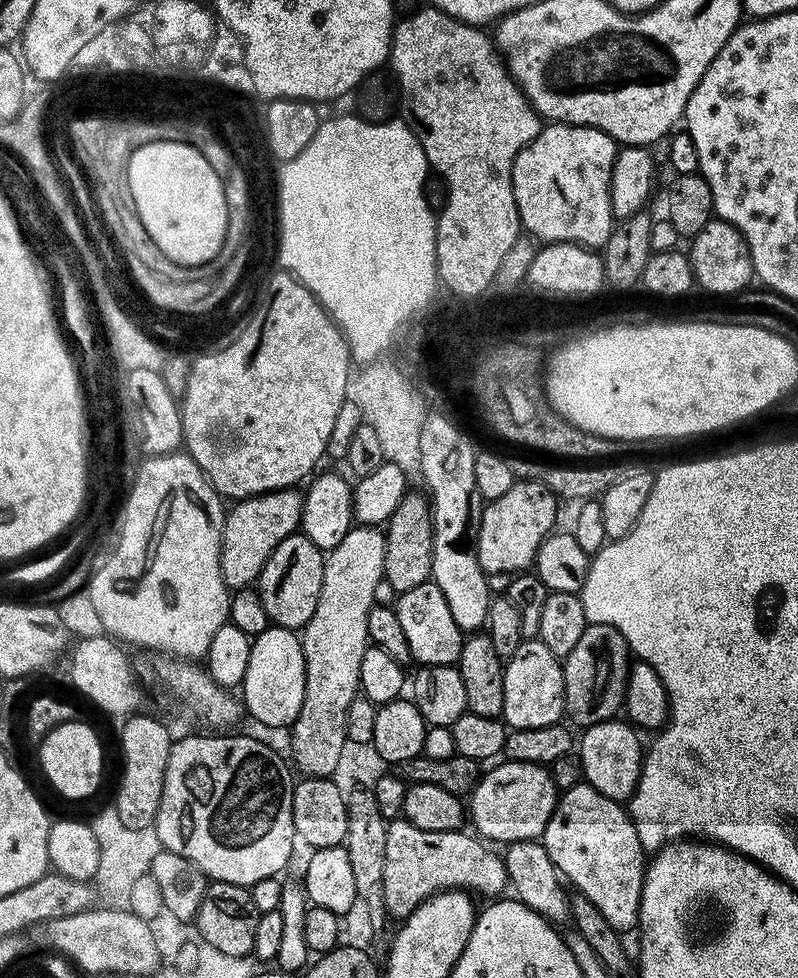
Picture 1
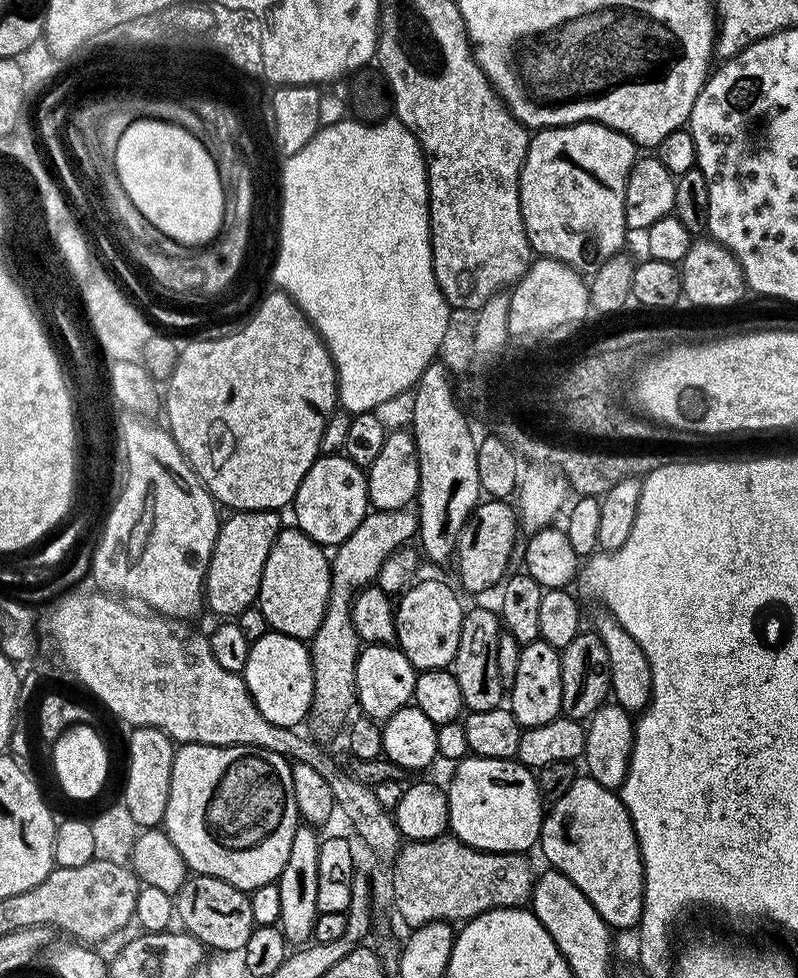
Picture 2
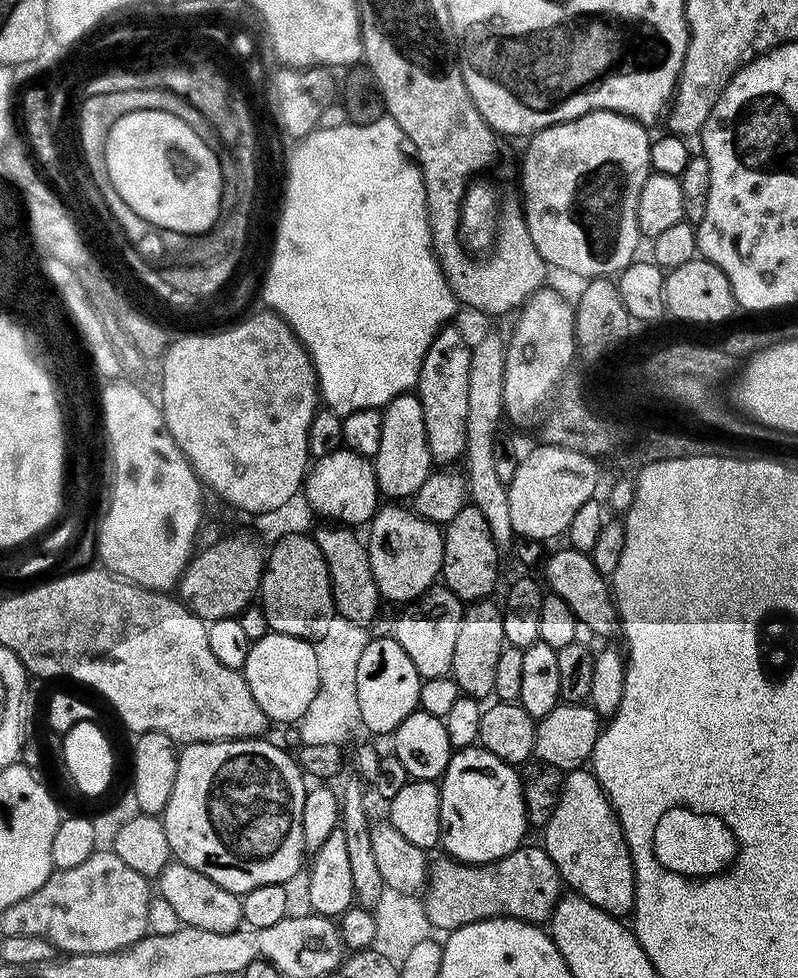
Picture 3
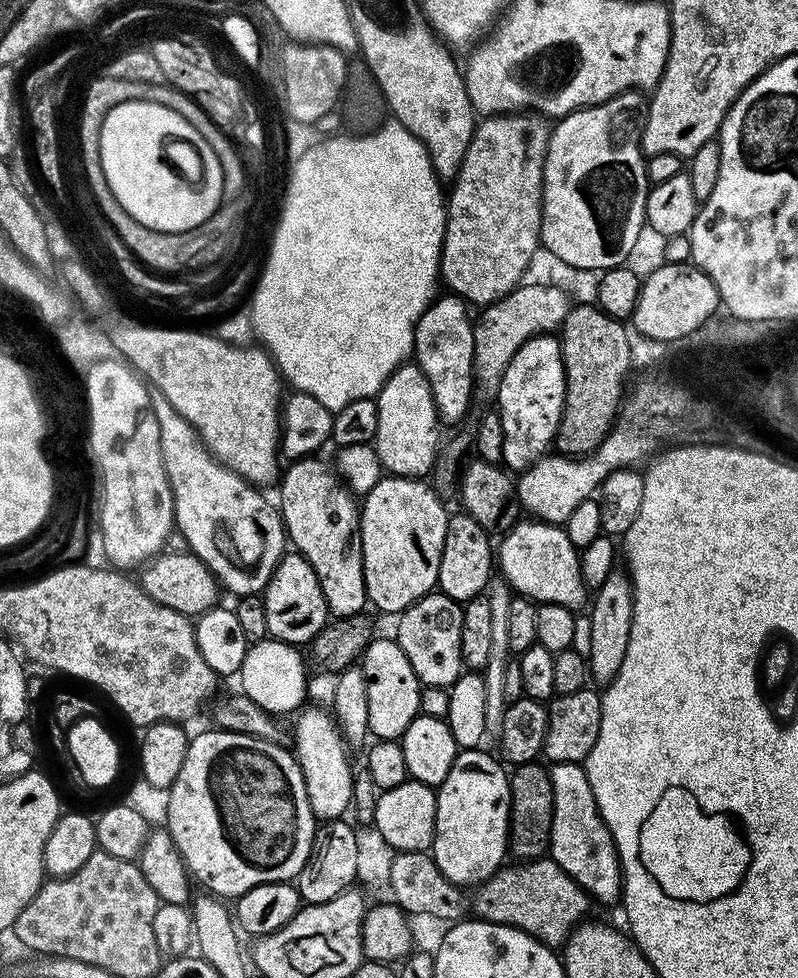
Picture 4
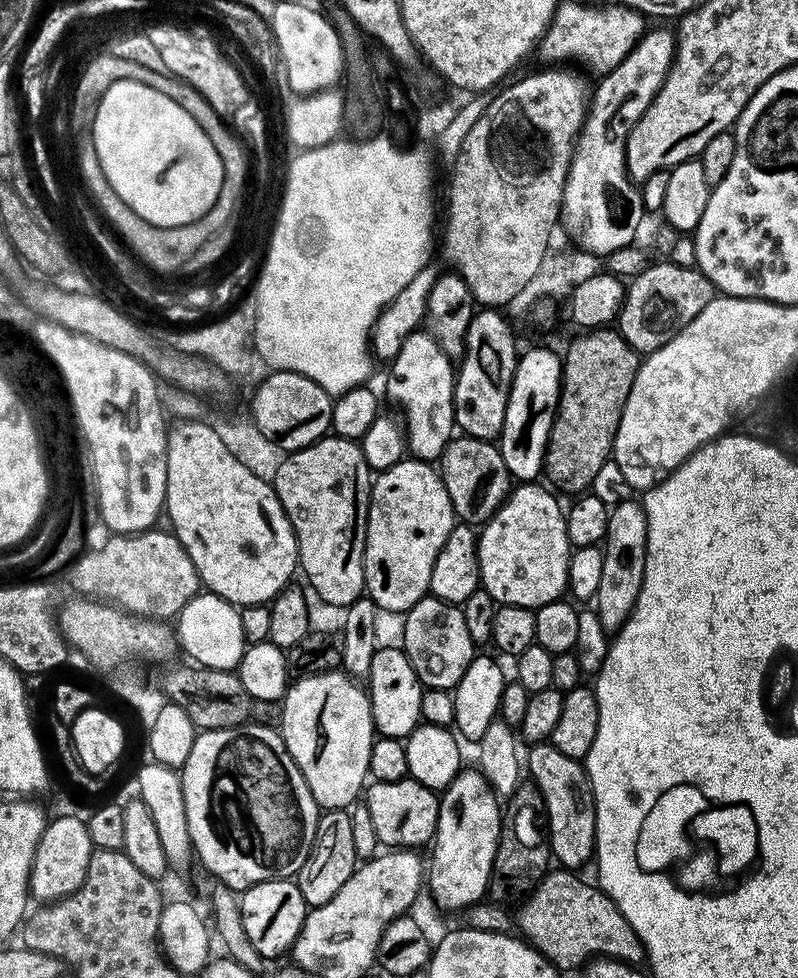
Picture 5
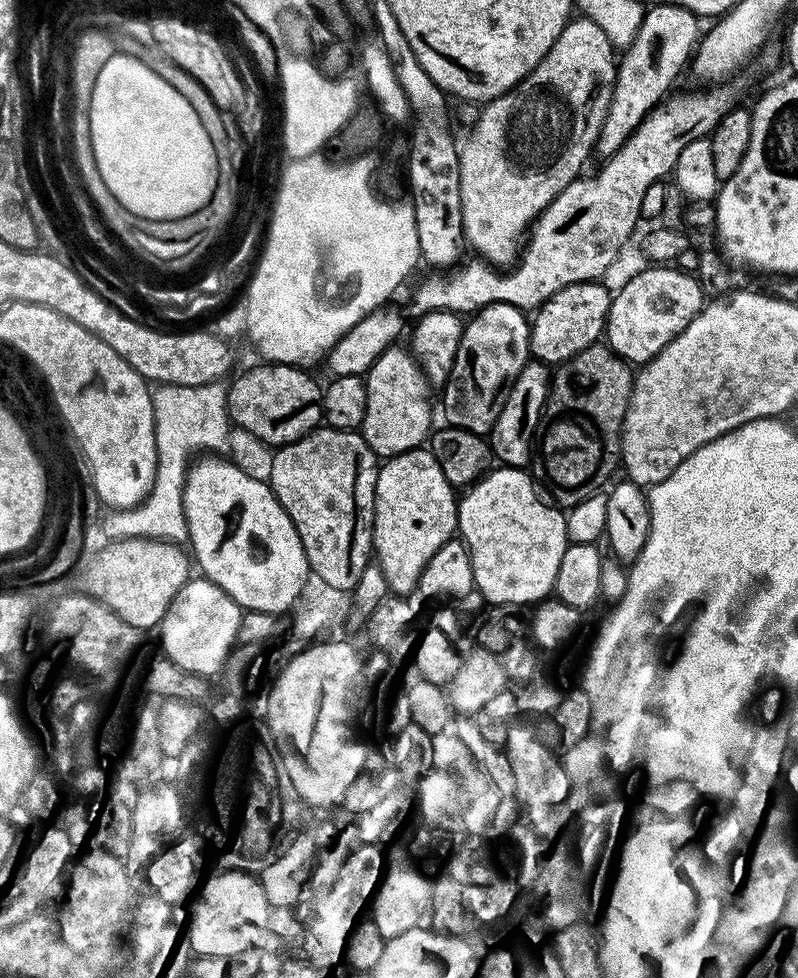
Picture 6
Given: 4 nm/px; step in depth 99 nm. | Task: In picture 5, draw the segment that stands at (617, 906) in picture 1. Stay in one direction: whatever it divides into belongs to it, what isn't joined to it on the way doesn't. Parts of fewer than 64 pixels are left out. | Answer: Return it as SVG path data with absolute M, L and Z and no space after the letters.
M551 742L534 744L527 750L526 772L532 775L529 776L531 783L544 795L548 811L548 839L555 863L568 870L580 870L587 860L589 863L593 859L596 850L596 804L592 801L592 785L588 783L585 765L574 758L566 758L566 754L562 754L562 750L558 750Z

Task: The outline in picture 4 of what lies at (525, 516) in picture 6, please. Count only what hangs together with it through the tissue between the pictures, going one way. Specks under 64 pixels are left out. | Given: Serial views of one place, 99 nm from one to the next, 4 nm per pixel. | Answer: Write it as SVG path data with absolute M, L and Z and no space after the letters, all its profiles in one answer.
M524 518L503 533L504 541L498 544L498 572L517 596L541 604L557 604L573 610L587 605L590 589L584 585L580 569L580 554L570 538L558 524Z

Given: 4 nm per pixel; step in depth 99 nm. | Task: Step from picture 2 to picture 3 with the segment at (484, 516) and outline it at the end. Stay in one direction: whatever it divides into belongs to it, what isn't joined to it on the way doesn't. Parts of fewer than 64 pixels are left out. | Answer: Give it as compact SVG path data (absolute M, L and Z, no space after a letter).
M465 506L458 510L458 514L454 514L454 518L443 529L443 533L443 587L453 592L461 602L489 599L496 588L496 579L500 576L502 553L495 548L490 526L481 510L473 506Z

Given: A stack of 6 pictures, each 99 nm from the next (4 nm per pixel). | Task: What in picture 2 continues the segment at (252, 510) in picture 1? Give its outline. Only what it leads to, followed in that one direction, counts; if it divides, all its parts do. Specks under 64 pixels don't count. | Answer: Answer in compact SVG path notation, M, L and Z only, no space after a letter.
M233 511L229 516L232 517L221 523L208 570L204 574L204 603L207 611L220 616L216 618L239 618L247 608L257 603L264 563L282 529L279 511Z

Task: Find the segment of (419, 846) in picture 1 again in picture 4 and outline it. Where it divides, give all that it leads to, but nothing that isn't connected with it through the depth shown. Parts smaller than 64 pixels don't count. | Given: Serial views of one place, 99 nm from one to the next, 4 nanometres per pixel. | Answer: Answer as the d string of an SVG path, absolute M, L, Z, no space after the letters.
M550 858L527 862L512 862L501 867L488 880L475 889L476 897L471 897L470 908L477 917L522 930L538 942L556 950L565 945L578 924L589 914L590 897L587 892Z

